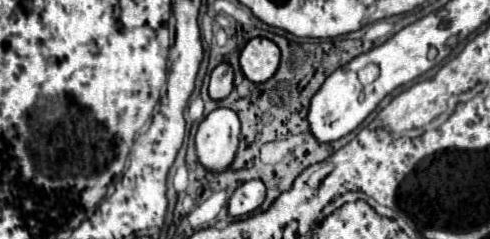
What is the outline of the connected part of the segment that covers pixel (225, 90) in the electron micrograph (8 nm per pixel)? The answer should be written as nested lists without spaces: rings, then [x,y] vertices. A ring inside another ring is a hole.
[[[220,64],[210,74],[210,98],[222,100],[234,90],[234,72],[228,64]]]

